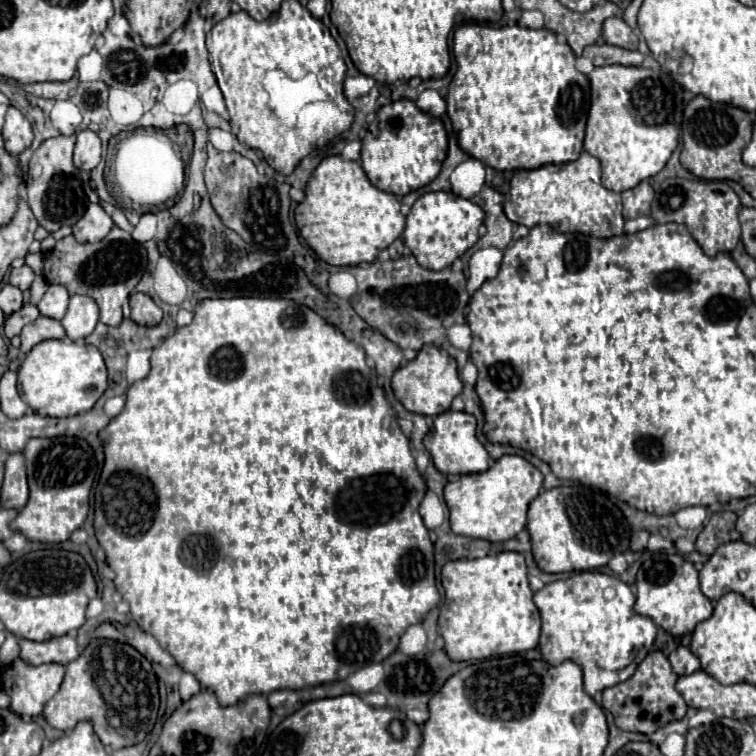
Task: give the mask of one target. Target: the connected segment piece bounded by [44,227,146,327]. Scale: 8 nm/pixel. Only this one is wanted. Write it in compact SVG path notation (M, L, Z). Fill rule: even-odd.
M114 227L100 243L78 243L72 235L56 243L56 247L44 259L44 279L68 289L70 295L88 295L100 307L100 321L106 325L120 325L122 303L130 291L138 285L146 271L146 249L136 243L130 233Z

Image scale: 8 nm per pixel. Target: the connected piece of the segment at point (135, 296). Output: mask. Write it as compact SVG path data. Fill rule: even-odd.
M132 293L130 295L130 319L144 327L154 327L162 321L162 309L144 293Z

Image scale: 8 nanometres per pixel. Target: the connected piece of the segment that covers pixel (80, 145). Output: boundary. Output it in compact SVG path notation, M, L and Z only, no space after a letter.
M80 131L76 137L76 149L74 149L74 165L84 171L92 171L100 163L100 137L94 131Z

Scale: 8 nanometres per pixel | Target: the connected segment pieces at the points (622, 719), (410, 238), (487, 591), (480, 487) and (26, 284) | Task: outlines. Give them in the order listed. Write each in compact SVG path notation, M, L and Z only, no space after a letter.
M650 651L628 681L604 689L602 705L614 715L614 723L620 729L650 735L670 721L680 721L688 711L688 705L676 691L676 681L678 675L672 671L666 655L662 651Z
M446 191L424 193L412 205L406 217L406 229L402 237L404 245L412 251L412 255L424 269L440 271L444 267L450 267L454 259L458 259L472 245L476 245L480 237L478 229L482 223L484 223L484 211L470 199L462 199Z
M498 553L482 559L458 559L448 561L442 567L442 585L446 589L446 601L440 609L438 631L446 641L446 655L452 661L488 659L511 653L520 653L538 647L540 639L540 611L532 601L532 589L528 585L528 569L522 553Z
M518 455L500 457L488 471L462 475L444 487L444 499L450 511L450 527L458 535L486 539L492 543L508 541L526 529L530 501L542 489L544 475Z
M24 265L24 267L20 267L20 269L12 269L8 281L10 281L14 287L26 291L26 289L30 289L30 285L32 285L32 281L34 281L34 271L32 271L28 265Z

